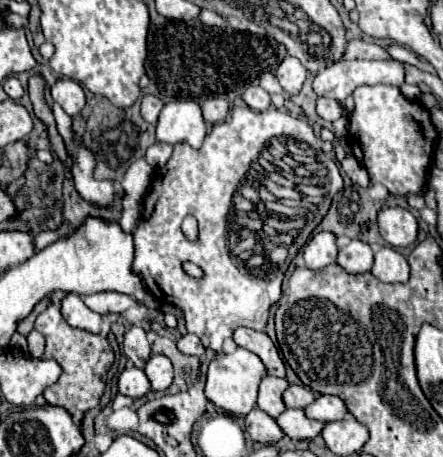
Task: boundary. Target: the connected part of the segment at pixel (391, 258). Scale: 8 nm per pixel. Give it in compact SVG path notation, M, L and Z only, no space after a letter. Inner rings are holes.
M380 248L374 254L374 268L372 274L382 282L408 282L410 278L410 266L402 254L398 254L394 248Z

